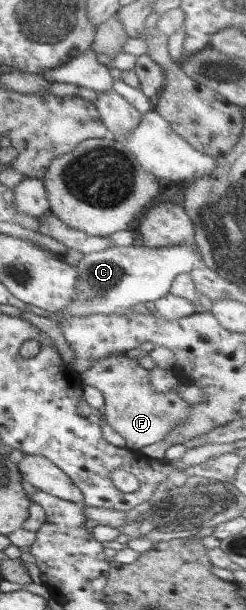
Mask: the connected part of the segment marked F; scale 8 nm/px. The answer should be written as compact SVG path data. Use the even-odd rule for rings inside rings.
M132 354L109 356L97 360L78 376L83 385L94 387L103 396L104 406L101 414L105 417L107 425L123 438L126 449L137 451L161 441L175 428L175 425L184 423L188 418L188 404L178 396L176 387L163 393L156 392L150 384L149 371L141 368Z

